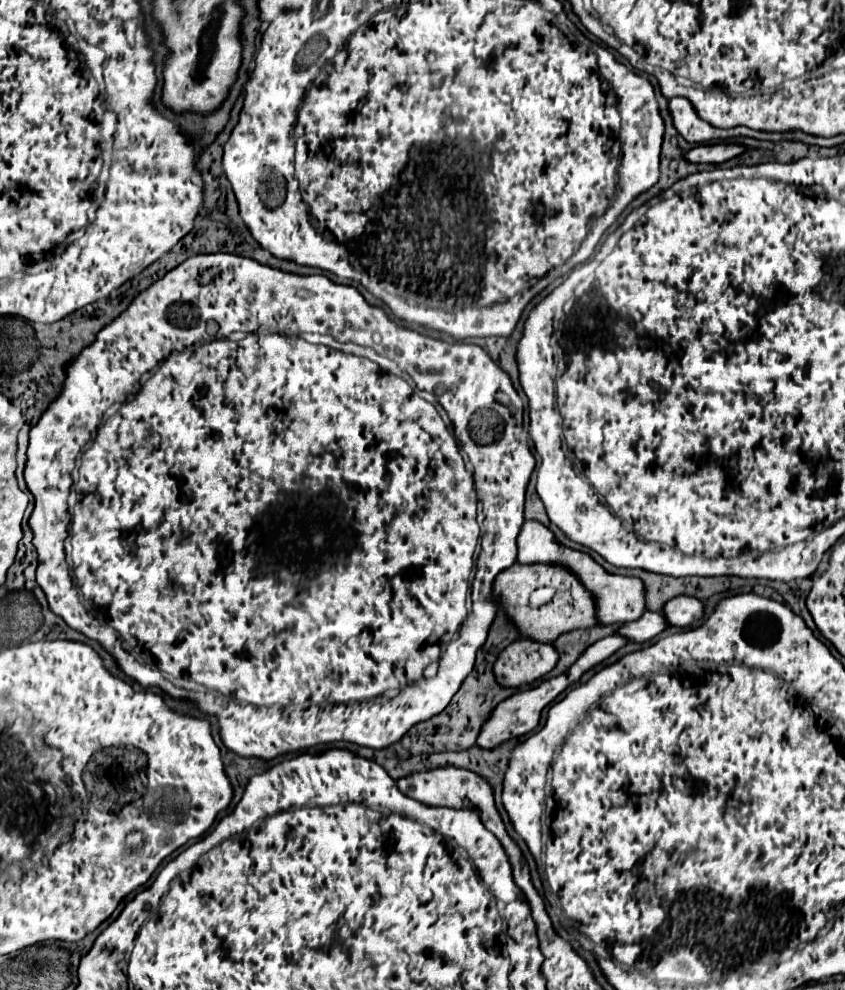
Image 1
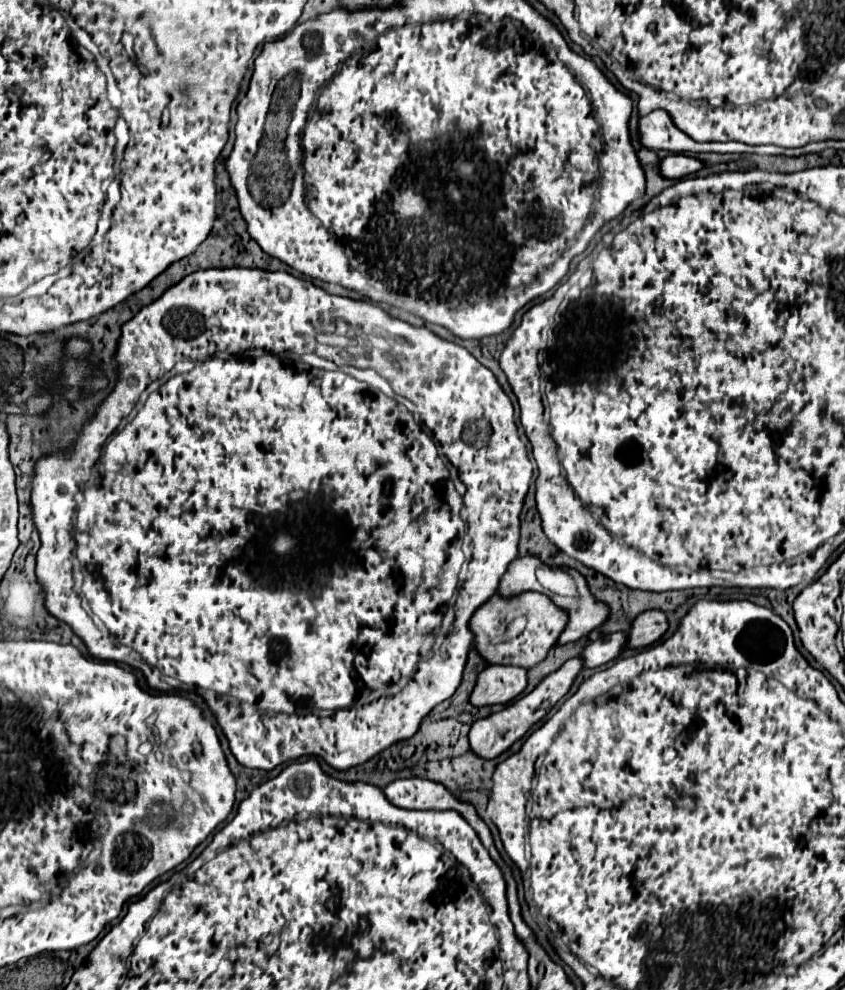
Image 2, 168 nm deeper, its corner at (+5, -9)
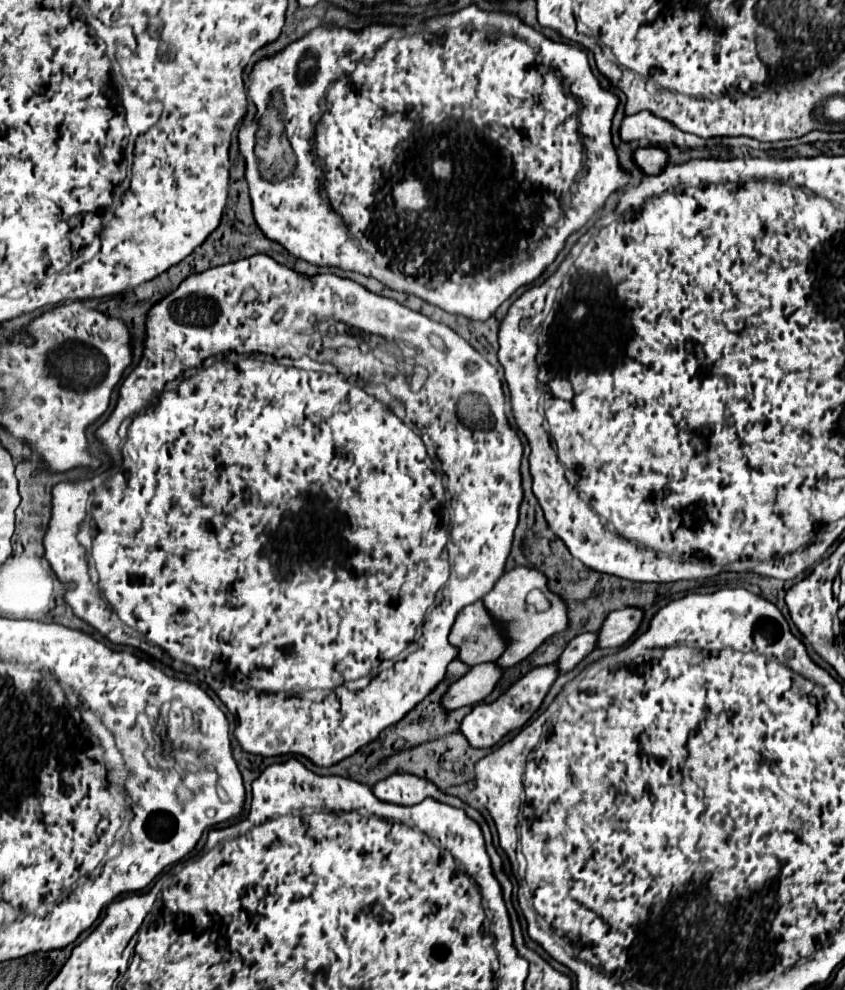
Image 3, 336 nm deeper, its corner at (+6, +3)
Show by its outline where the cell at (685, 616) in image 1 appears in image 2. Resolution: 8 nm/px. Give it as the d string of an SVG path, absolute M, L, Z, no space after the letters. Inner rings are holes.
M661 610L641 612L627 630L625 648L647 648L667 630L667 618Z

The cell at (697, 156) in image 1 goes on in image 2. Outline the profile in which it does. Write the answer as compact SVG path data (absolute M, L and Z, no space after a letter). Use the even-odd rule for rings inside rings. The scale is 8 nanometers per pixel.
M667 156L659 162L659 170L661 170L661 176L663 178L671 178L671 180L679 180L691 172L697 172L703 164L695 158L689 158L689 156Z

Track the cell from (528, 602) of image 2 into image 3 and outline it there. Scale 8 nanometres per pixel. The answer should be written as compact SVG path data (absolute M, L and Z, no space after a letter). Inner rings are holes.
M482 602L468 604L458 612L450 632L450 642L460 648L458 658L468 666L482 662L496 662L506 650L508 638L502 634L500 622L486 612Z

